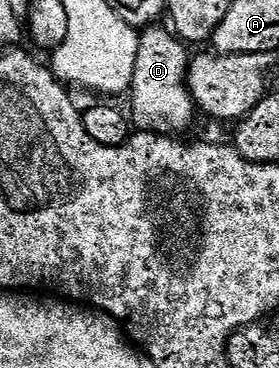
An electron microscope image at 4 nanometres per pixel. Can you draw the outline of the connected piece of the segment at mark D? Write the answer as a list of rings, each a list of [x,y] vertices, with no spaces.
[[[161,25],[146,26],[137,36],[139,52],[135,52],[135,72],[131,87],[131,122],[141,132],[181,136],[184,130],[192,128],[193,117],[199,114],[187,81],[191,50],[168,25]]]

